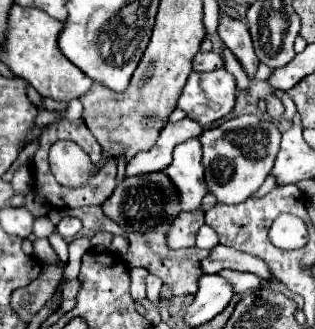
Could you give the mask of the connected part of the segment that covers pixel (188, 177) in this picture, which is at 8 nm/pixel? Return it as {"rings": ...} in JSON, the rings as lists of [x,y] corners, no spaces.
{"rings":[[[198,137],[196,139],[188,139],[184,143],[180,143],[174,149],[174,161],[172,165],[166,169],[166,175],[172,179],[178,195],[180,195],[180,209],[182,211],[198,211],[202,205],[202,199],[208,195],[208,185],[204,183],[204,165],[202,165],[202,147]]]}

